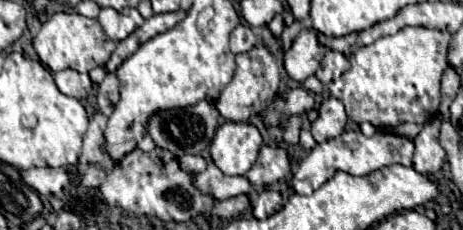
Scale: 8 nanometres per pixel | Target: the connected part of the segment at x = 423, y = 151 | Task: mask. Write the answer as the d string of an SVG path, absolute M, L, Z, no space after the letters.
M433 117L423 125L419 135L413 139L415 143L413 167L423 175L439 171L445 161L445 149L439 143L439 129L441 129L441 119Z

